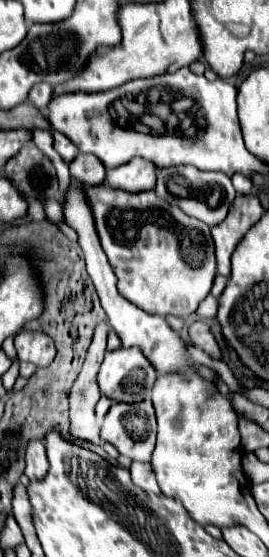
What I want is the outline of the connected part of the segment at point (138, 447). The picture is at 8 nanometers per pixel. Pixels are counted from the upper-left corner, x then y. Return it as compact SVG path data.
M150 400L112 404L102 424L102 440L114 444L130 460L148 462L156 446L156 416Z

